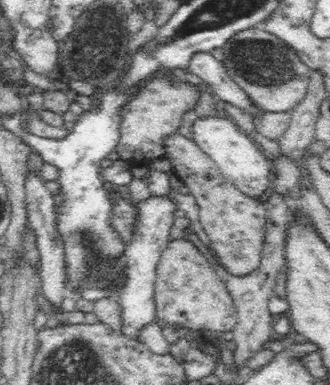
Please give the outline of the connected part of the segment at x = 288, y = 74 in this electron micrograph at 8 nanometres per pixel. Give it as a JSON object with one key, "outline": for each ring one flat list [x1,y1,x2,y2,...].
{"outline":[[264,28,241,30,225,42,222,52,222,63,232,80,247,92,253,104,261,110,290,112,304,98,312,70,299,60,292,47]]}

